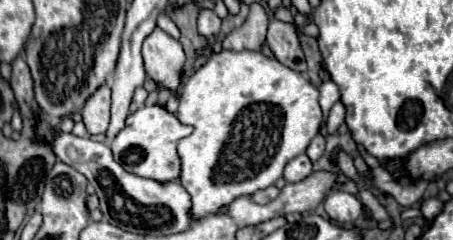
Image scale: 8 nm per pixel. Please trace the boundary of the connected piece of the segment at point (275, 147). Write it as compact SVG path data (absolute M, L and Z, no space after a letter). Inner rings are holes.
M222 49L220 53L212 53L208 57L208 61L200 69L196 69L194 75L190 75L190 79L186 81L184 91L182 91L182 99L180 99L180 107L178 107L178 117L186 125L192 125L194 127L194 131L188 137L184 137L184 139L178 141L178 155L182 159L180 183L186 187L186 191L192 197L192 215L196 219L202 219L208 213L216 213L216 209L220 209L220 205L230 205L240 195L252 195L258 189L266 189L266 187L274 185L282 177L284 165L292 157L304 153L306 147L308 147L308 143L312 141L312 137L318 133L320 123L322 123L322 109L318 105L318 89L302 73L298 73L298 71L282 65L274 57L262 55L260 51L228 51L228 49Z

